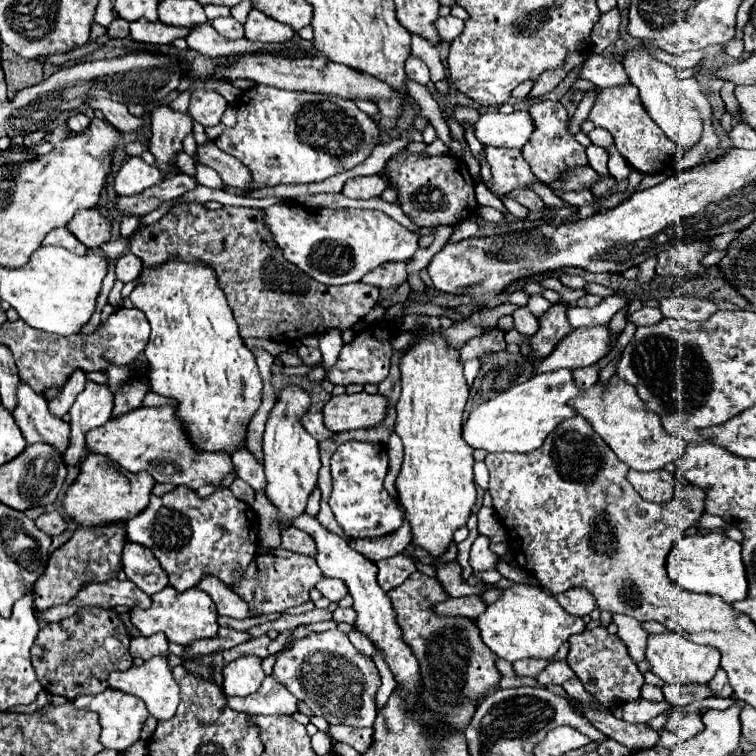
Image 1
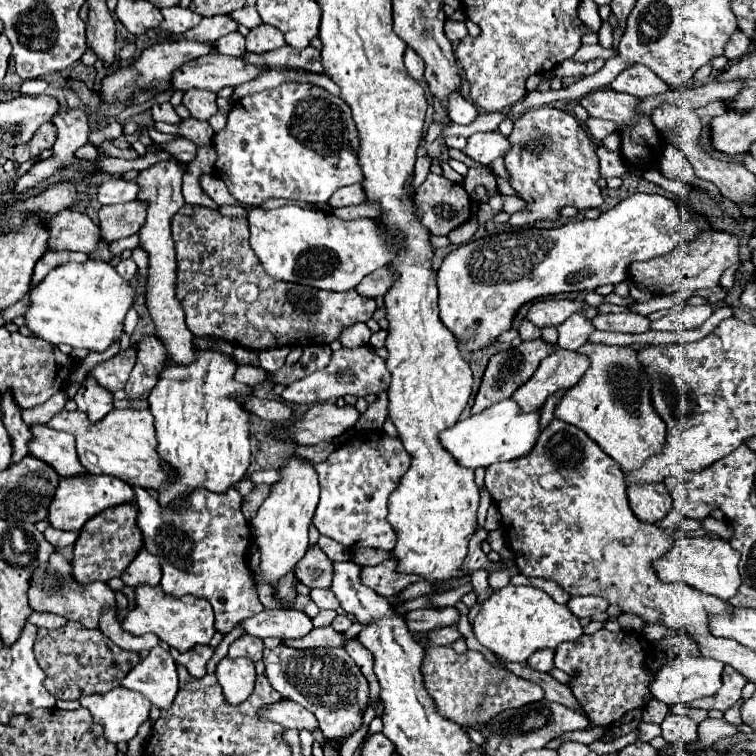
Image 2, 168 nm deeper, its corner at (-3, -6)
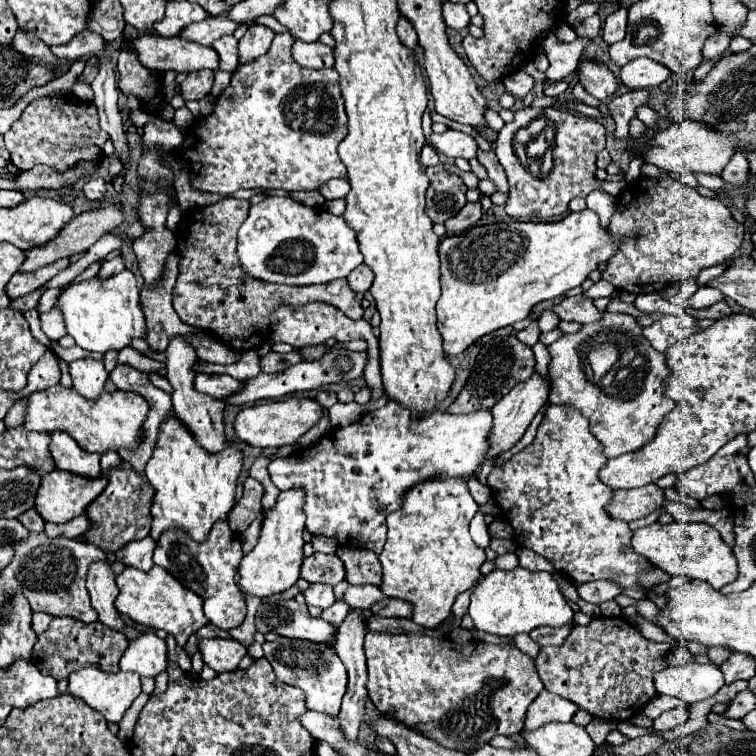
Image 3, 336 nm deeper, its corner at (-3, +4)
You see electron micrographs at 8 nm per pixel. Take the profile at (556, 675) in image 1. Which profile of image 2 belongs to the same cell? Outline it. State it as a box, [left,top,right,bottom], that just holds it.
[422,646,544,730]

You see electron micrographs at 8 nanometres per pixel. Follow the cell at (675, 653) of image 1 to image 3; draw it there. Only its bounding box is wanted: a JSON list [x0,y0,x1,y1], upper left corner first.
[654,662,724,704]

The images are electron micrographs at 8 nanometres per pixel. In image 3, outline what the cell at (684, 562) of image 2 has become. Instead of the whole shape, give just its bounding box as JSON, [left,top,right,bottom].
[632,522,738,590]

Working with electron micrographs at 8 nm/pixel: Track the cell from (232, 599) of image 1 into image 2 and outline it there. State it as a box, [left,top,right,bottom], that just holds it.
[240,610,314,640]

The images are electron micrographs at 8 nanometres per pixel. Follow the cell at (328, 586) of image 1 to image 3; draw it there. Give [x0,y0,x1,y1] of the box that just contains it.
[304,584,336,608]

